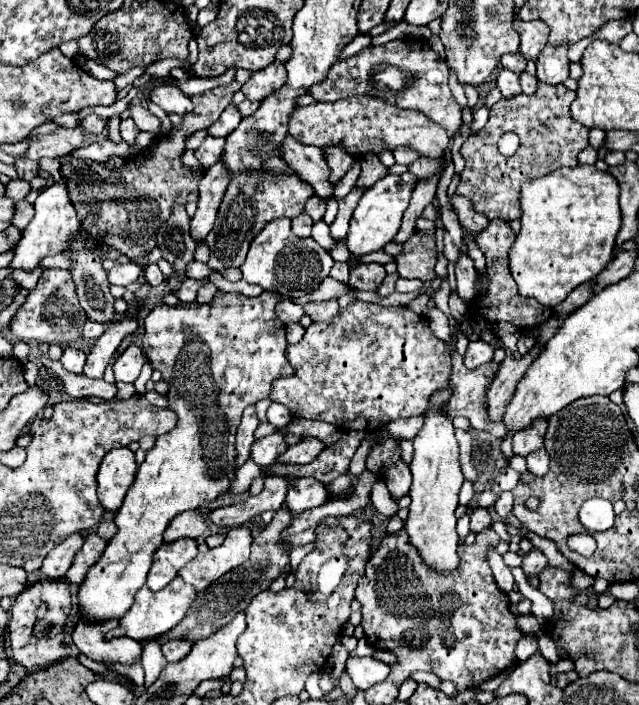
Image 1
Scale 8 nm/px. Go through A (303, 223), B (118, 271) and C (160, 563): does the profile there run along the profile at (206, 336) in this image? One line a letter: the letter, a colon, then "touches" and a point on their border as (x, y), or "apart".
A: apart
B: apart
C: touches (151, 562)

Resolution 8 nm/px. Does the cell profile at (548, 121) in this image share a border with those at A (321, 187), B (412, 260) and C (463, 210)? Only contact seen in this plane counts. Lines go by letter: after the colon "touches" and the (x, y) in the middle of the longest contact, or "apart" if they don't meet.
A: apart
B: apart
C: touches (473, 206)

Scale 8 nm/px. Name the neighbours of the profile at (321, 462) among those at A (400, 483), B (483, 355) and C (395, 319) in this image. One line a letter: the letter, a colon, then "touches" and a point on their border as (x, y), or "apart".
A: apart
B: apart
C: touches (356, 430)

